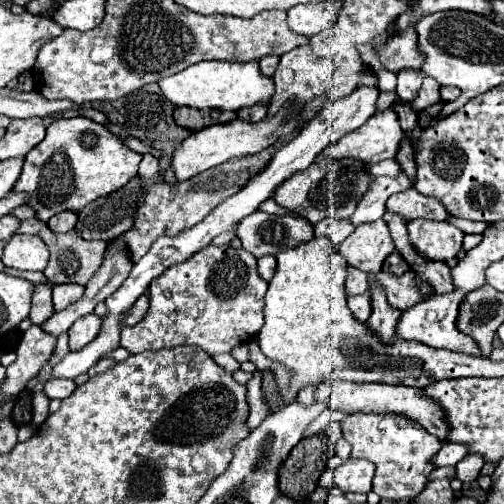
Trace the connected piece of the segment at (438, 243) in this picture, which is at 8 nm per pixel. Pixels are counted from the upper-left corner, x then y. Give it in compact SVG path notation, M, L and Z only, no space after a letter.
M412 219L408 221L410 241L426 259L448 261L462 249L464 233L450 221Z

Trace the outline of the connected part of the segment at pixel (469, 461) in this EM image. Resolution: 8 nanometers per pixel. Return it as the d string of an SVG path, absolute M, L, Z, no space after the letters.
M467 455L456 465L456 477L463 483L476 480L484 465L480 455Z

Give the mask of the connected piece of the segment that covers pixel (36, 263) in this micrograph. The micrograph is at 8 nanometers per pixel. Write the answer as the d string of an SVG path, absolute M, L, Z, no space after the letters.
M12 235L4 247L2 261L6 267L20 271L44 271L48 249L36 235Z

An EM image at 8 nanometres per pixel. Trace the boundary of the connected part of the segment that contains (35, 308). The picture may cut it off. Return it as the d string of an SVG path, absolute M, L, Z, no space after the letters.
M36 283L34 285L34 295L32 295L32 309L30 309L30 319L34 325L42 325L50 315L54 313L52 307L52 285L48 283Z

